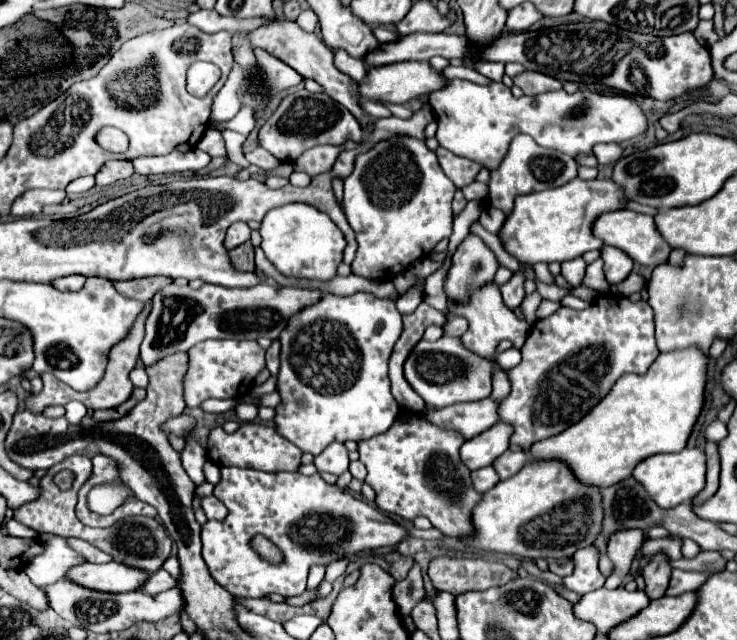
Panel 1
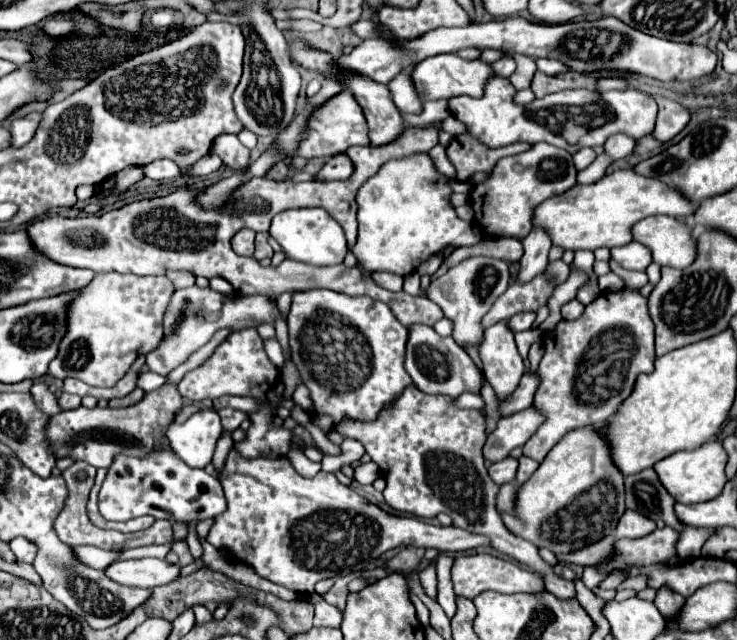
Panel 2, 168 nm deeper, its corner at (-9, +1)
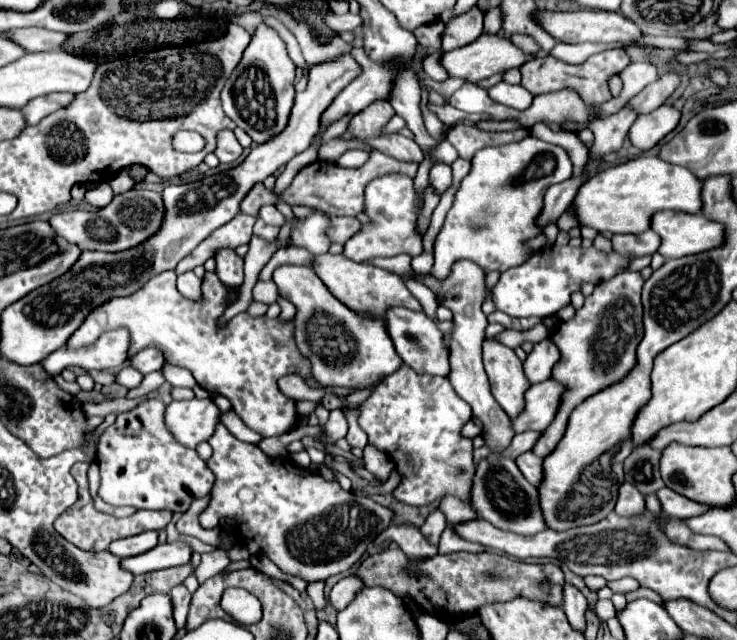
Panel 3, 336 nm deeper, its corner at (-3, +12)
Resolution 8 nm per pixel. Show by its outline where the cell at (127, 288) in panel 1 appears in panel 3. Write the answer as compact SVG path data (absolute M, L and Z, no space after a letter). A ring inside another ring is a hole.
M238 214L218 230L214 230L204 242L200 242L192 254L182 258L176 266L176 274L194 270L196 266L202 266L208 258L214 256L218 248L238 248L242 244L248 244L252 240L252 226L256 218L248 214Z

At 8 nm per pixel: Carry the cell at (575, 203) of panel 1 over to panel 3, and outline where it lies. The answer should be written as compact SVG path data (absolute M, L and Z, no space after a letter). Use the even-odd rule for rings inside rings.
M640 156L592 176L582 184L570 208L580 226L594 228L596 232L640 234L650 228L650 218L658 210L682 210L690 214L700 212L700 180L696 180L688 168L668 164L658 156Z

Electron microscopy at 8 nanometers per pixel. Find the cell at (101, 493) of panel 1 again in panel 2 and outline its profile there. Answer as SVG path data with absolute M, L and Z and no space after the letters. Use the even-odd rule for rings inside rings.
M160 449L154 453L148 453L144 457L130 457L130 455L116 455L114 463L108 469L108 475L102 483L100 489L100 513L108 521L128 521L140 515L152 515L154 519L170 519L170 521L202 521L202 519L212 519L214 515L220 515L226 511L226 499L220 487L220 481L216 475L208 475L204 469L192 469L178 455L174 455L168 449Z

